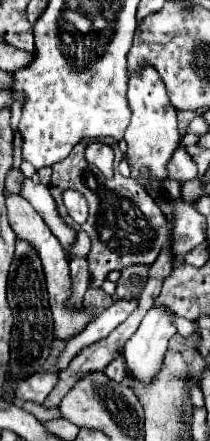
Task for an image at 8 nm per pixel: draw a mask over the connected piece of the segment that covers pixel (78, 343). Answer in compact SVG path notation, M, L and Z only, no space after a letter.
M116 300L110 308L106 308L96 320L90 322L90 326L86 326L86 330L82 330L82 334L78 334L78 338L72 338L66 344L66 348L60 354L58 364L56 364L58 370L64 370L70 362L70 358L74 358L84 346L94 344L100 338L106 338L118 324L122 324L128 318L128 314L136 308L136 304L138 304L138 300Z

